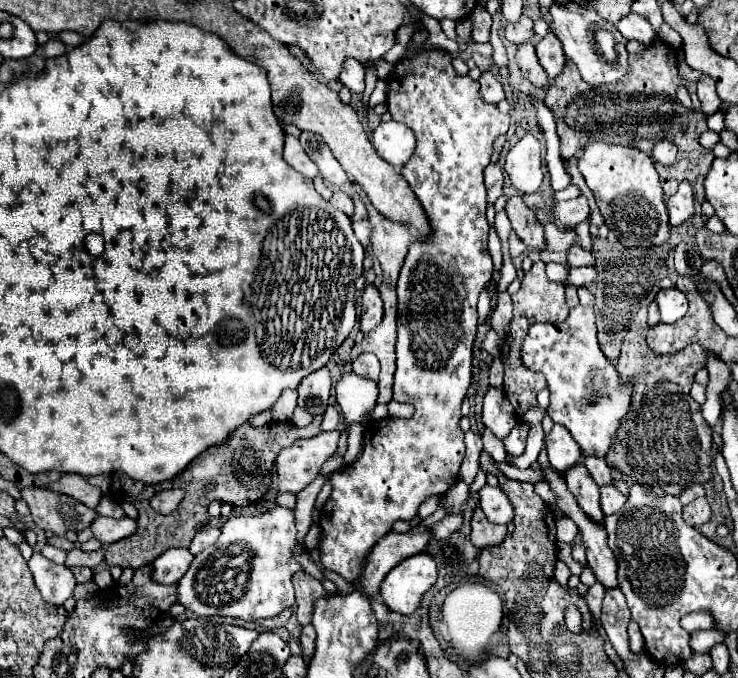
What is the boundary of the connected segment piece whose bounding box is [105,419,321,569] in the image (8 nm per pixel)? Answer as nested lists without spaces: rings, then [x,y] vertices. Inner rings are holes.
[[[313,419],[311,425],[307,425],[307,427],[295,427],[293,423],[269,423],[263,427],[253,427],[251,423],[239,425],[225,443],[221,443],[215,449],[203,451],[197,459],[193,459],[189,463],[189,467],[181,475],[177,475],[177,479],[175,479],[177,487],[185,491],[185,497],[179,503],[175,515],[159,515],[149,505],[149,499],[159,491],[161,485],[157,485],[157,487],[143,485],[131,477],[127,477],[125,473],[113,473],[111,475],[111,497],[117,497],[119,501],[127,501],[127,503],[135,505],[135,509],[139,511],[139,517],[137,517],[139,533],[107,545],[105,547],[105,563],[109,567],[117,565],[121,569],[127,569],[127,567],[141,569],[141,567],[153,563],[163,551],[167,551],[171,547],[189,549],[191,539],[197,533],[197,527],[205,525],[209,521],[207,505],[211,501],[219,499],[223,503],[241,505],[241,507],[259,501],[269,489],[277,453],[283,447],[291,445],[295,439],[315,437],[317,433],[321,433],[321,419]],[[207,485],[213,485],[213,491],[207,491],[205,489]]]

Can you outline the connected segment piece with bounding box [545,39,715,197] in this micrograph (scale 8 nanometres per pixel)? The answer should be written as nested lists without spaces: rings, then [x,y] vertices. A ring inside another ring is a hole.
[[[661,39],[653,43],[651,47],[641,47],[641,43],[627,41],[627,53],[629,53],[629,73],[623,77],[623,81],[607,83],[607,85],[587,85],[583,77],[579,77],[579,71],[575,69],[573,61],[565,63],[565,69],[551,81],[545,97],[545,105],[553,109],[555,123],[557,123],[557,135],[561,137],[561,159],[567,163],[573,157],[579,157],[583,151],[583,145],[589,137],[599,137],[603,143],[623,143],[629,147],[637,147],[639,151],[645,151],[651,155],[653,147],[661,139],[669,139],[677,145],[677,161],[673,165],[661,165],[655,163],[655,169],[661,177],[661,185],[665,191],[665,197],[671,197],[677,193],[677,187],[681,181],[695,181],[699,177],[705,177],[715,155],[699,145],[699,135],[707,131],[707,117],[699,109],[699,101],[695,95],[695,85],[689,83],[689,95],[693,101],[693,109],[681,105],[675,91],[683,85],[683,79],[677,75],[677,51],[663,45]]]

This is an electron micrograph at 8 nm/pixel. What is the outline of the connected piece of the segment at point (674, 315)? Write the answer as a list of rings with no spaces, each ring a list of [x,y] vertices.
[[[677,287],[661,289],[655,297],[661,323],[675,323],[687,313],[687,297]]]

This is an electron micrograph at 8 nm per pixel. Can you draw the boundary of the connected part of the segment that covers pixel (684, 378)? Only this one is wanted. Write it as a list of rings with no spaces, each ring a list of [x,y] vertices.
[[[643,307],[635,319],[629,323],[629,331],[621,345],[621,355],[617,359],[617,371],[623,379],[633,381],[633,401],[631,411],[621,421],[621,429],[615,435],[615,441],[607,453],[607,463],[613,463],[623,475],[633,481],[639,481],[649,487],[661,487],[669,495],[679,495],[683,489],[695,483],[707,483],[711,479],[711,427],[701,415],[699,405],[689,397],[689,387],[695,373],[705,367],[707,351],[701,345],[687,345],[675,355],[659,355],[651,351],[645,343],[647,333],[647,307]]]

